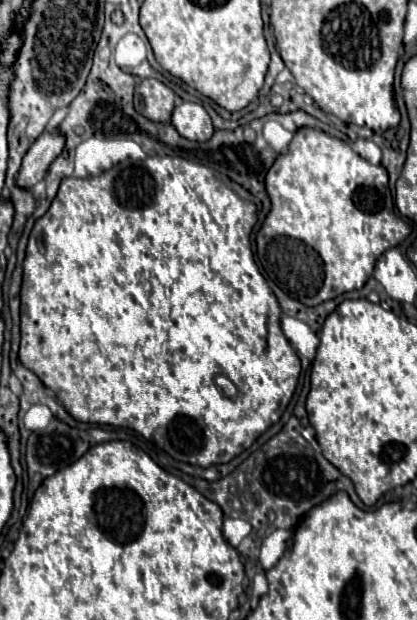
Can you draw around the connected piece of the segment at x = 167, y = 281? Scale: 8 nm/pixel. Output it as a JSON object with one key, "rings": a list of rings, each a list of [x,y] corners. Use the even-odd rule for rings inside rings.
{"rings":[[[153,155],[145,161],[127,159],[99,177],[63,179],[49,211],[37,219],[27,245],[27,257],[23,263],[25,287],[21,285],[21,363],[31,369],[45,387],[57,393],[67,413],[77,421],[135,429],[145,439],[153,439],[173,459],[191,465],[209,467],[217,463],[229,463],[233,457],[249,449],[261,433],[279,421],[295,393],[301,373],[299,355],[293,351],[281,331],[281,307],[253,259],[251,231],[255,225],[257,201],[249,191],[219,171],[183,157]],[[217,375],[225,375],[237,385],[239,393],[235,399],[227,399],[215,385]]]}

